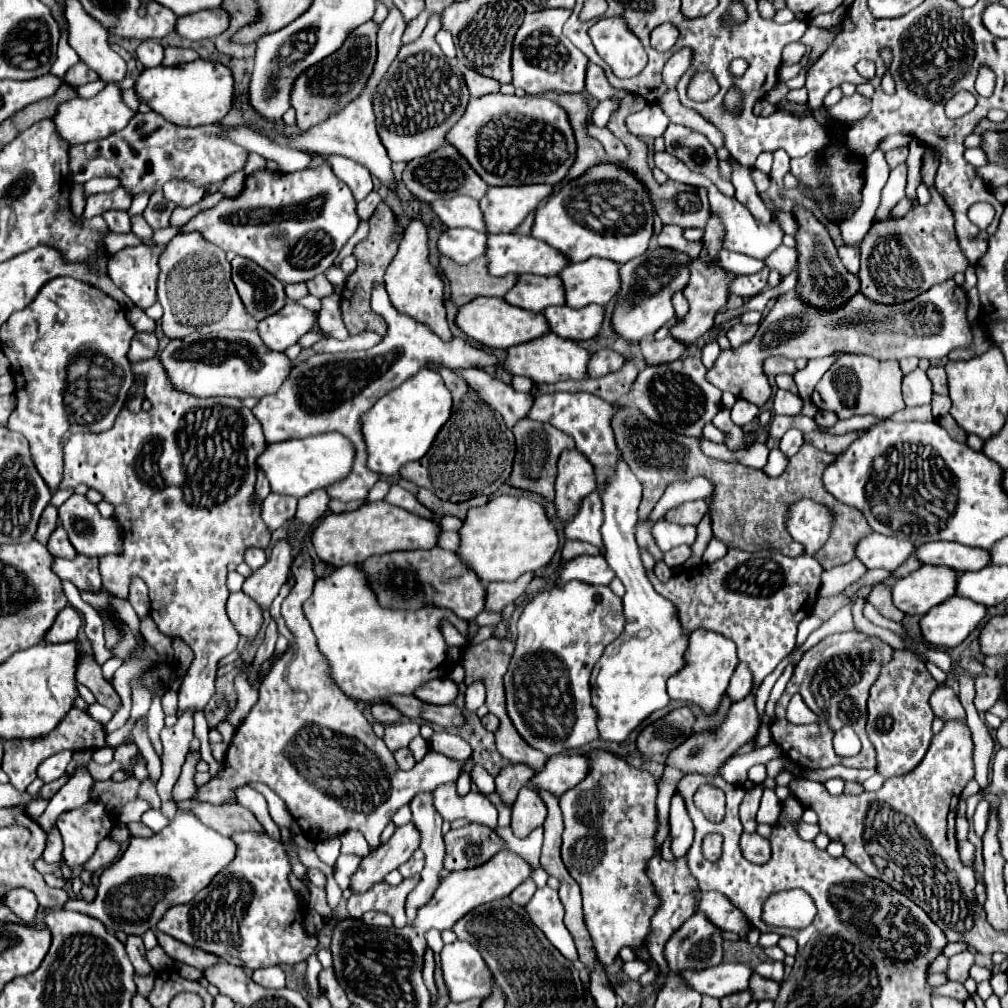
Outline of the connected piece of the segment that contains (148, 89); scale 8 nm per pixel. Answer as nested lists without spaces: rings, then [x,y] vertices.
[[[195,59],[177,67],[153,67],[145,69],[135,85],[141,101],[145,101],[153,111],[163,115],[167,121],[177,125],[209,125],[219,123],[233,105],[233,75],[231,69],[211,61]]]

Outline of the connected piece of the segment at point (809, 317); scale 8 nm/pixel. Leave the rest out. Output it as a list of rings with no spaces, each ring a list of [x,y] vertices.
[[[953,279],[931,287],[921,297],[897,307],[877,307],[857,293],[845,307],[837,311],[817,311],[797,299],[795,291],[777,299],[775,307],[761,321],[755,337],[741,347],[731,347],[719,353],[713,367],[707,371],[707,381],[721,391],[733,393],[737,399],[755,403],[759,409],[771,399],[771,385],[763,373],[767,357],[827,357],[835,351],[865,353],[875,359],[941,359],[957,347],[969,347],[973,341],[967,321],[967,293]]]

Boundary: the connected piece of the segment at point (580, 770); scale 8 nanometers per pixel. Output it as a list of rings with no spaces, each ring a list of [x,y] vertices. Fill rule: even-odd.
[[[553,755],[549,757],[545,771],[537,775],[537,779],[531,779],[531,787],[545,787],[547,791],[553,791],[557,797],[561,797],[571,787],[579,785],[591,769],[591,761],[585,759],[585,755]]]

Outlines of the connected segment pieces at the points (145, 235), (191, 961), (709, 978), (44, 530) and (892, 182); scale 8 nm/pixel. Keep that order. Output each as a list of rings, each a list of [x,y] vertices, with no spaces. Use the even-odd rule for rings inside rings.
[[[131,217],[131,223],[133,223],[133,233],[141,239],[141,243],[145,243],[145,245],[155,245],[153,243],[153,229],[145,223],[145,219],[143,217]]]
[[[153,929],[153,931],[155,931],[155,937],[157,937],[159,947],[161,947],[171,959],[175,959],[175,961],[179,961],[179,963],[187,963],[187,965],[191,965],[191,967],[205,969],[205,967],[211,967],[213,963],[221,961],[221,959],[217,959],[215,955],[209,955],[207,951],[201,951],[201,949],[197,949],[197,947],[189,947],[189,945],[185,945],[185,943],[181,943],[181,941],[169,937],[169,935],[165,935],[165,933],[159,931],[159,929]]]
[[[721,963],[705,971],[683,971],[683,977],[689,987],[699,991],[701,995],[721,999],[725,995],[745,991],[749,987],[751,973],[753,971],[743,963]]]
[[[49,503],[45,507],[45,511],[43,511],[43,515],[41,515],[41,521],[39,521],[39,529],[37,529],[35,539],[45,545],[49,541],[51,533],[55,531],[55,527],[57,527],[57,509]]]
[[[901,163],[891,171],[891,177],[889,177],[887,185],[881,191],[881,203],[879,203],[879,209],[873,217],[872,225],[885,219],[891,209],[905,197],[905,181],[907,181],[907,165]]]

